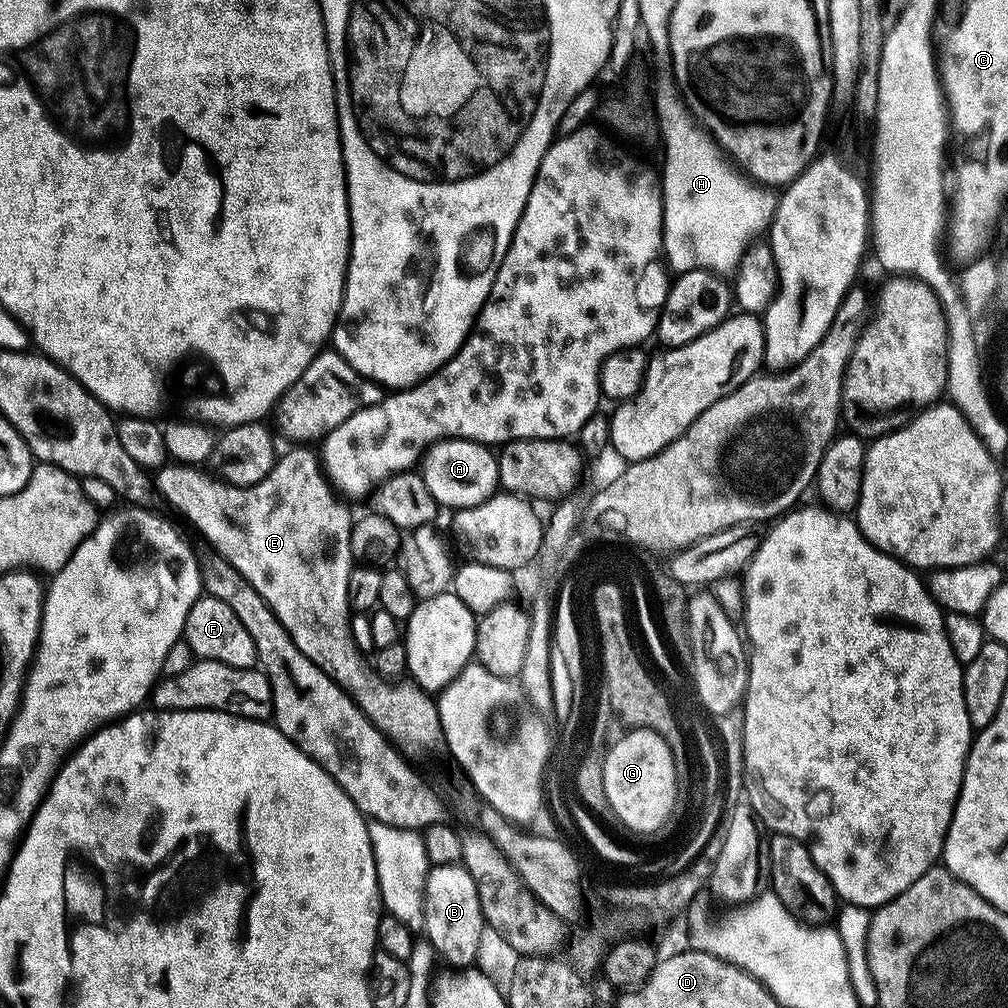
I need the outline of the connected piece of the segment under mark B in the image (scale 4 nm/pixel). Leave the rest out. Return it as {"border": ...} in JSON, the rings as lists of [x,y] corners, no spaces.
{"border":[[[434,864],[428,869],[426,886],[424,887],[424,927],[423,935],[432,943],[433,953],[440,956],[448,964],[453,964],[456,970],[463,970],[477,963],[482,942],[482,930],[486,923],[479,904],[478,890],[475,878],[460,864]]]}

